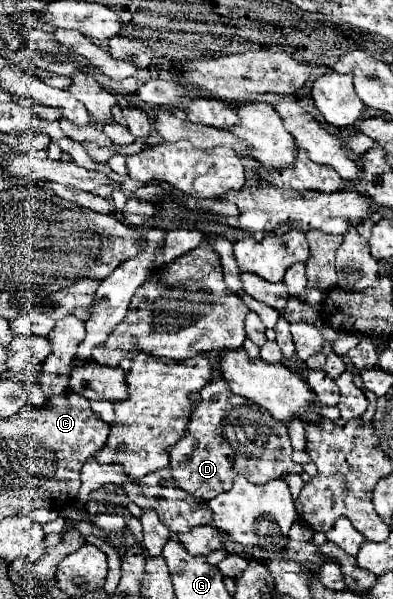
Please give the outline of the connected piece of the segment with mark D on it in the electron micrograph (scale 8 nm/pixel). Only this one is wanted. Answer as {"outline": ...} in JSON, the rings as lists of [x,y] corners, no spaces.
{"outline":[[[225,379],[207,383],[197,393],[197,399],[199,403],[187,425],[187,435],[169,449],[171,471],[177,487],[209,501],[221,491],[227,491],[239,473],[245,475],[251,483],[261,485],[287,473],[303,471],[303,465],[291,459],[293,447],[287,425],[277,423],[269,411],[249,403],[249,399],[233,395]]]}

